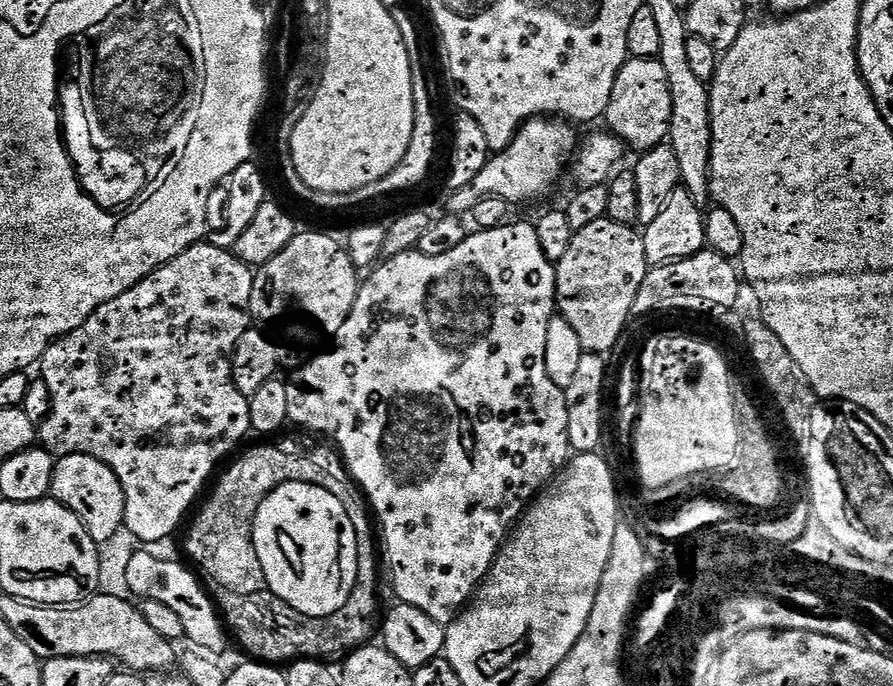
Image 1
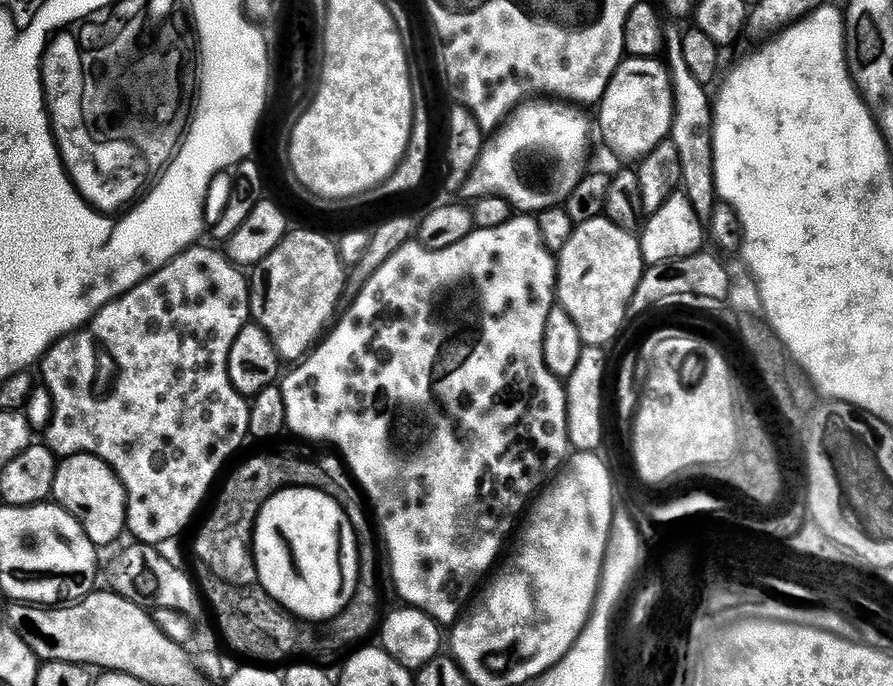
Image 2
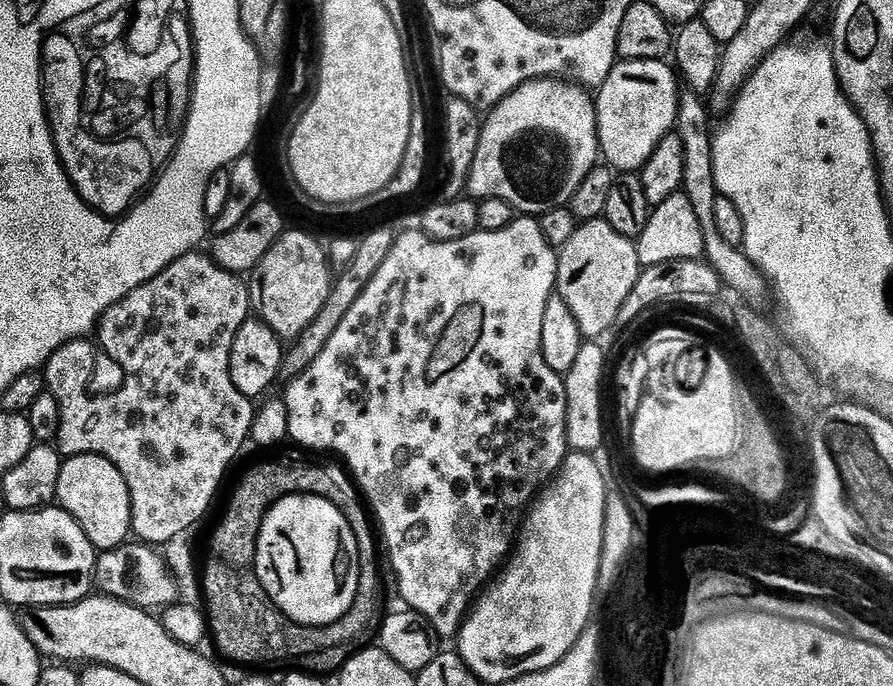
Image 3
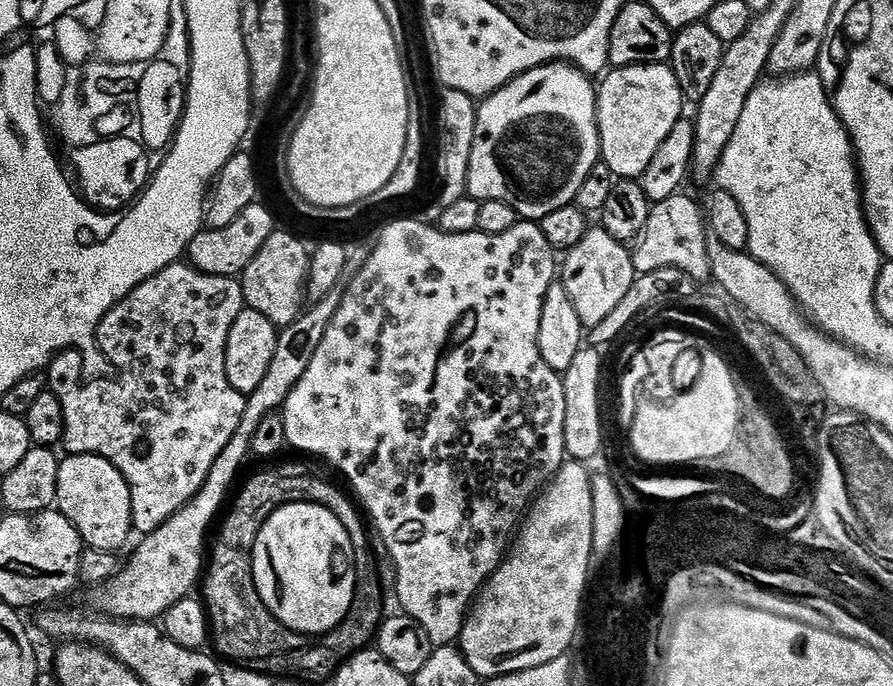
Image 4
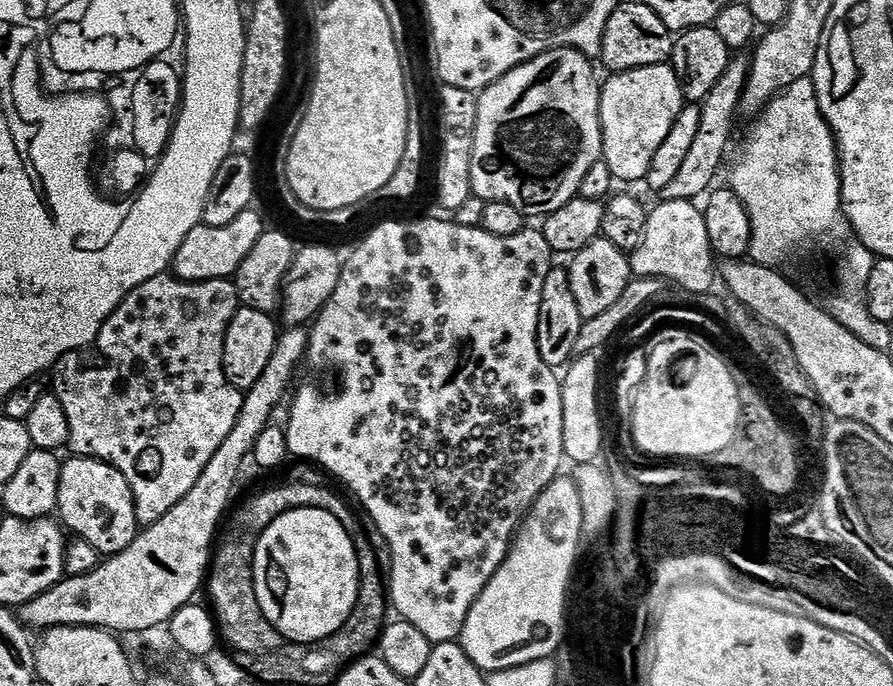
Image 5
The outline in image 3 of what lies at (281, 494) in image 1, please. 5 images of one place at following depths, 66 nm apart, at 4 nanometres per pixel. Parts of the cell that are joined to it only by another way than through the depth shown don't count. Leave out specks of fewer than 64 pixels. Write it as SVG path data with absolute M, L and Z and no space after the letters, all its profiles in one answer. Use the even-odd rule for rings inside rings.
M297 494L282 498L269 510L262 522L260 536L256 539L254 576L268 597L276 603L277 610L283 616L289 616L295 624L303 624L315 630L341 620L358 594L360 577L358 542L354 538L354 530L350 530L350 522L346 522L338 506L317 496Z

